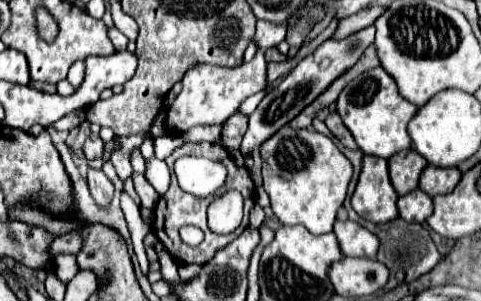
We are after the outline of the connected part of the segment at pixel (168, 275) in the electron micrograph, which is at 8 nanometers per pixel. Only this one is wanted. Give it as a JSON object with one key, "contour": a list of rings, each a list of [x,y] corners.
{"contour":[[[158,242],[154,246],[155,251],[159,257],[159,263],[161,266],[162,278],[166,281],[174,281],[175,283],[182,284],[183,280],[178,275],[178,263],[168,251],[164,248],[161,242]]]}

